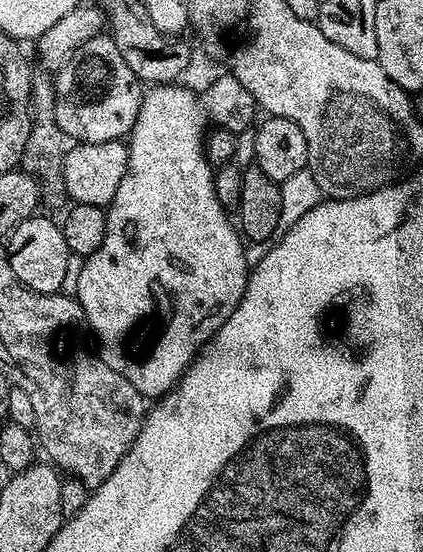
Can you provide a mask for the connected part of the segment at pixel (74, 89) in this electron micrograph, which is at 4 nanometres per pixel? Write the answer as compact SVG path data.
M101 34L90 38L84 45L74 49L72 55L59 65L60 73L54 76L56 101L52 107L58 126L72 142L97 144L107 140L124 140L134 126L142 99L142 84L118 52L111 35Z

